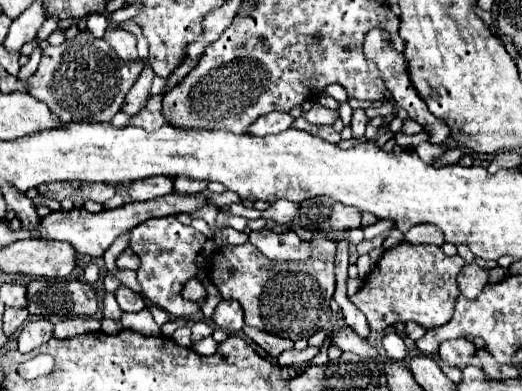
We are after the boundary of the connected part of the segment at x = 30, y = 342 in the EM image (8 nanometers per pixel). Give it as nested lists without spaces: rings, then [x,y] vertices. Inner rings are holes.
[[[28,321],[18,335],[18,351],[30,353],[38,345],[54,337],[54,325],[50,321]]]

